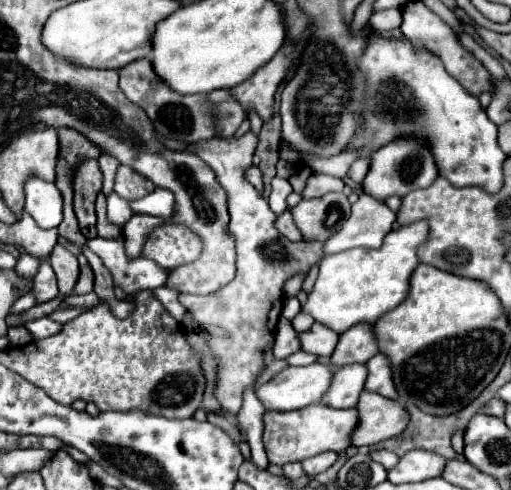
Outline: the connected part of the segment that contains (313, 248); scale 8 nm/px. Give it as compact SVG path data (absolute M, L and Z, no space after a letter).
M247 132L241 138L229 138L229 140L221 140L221 138L211 138L211 140L203 140L197 146L191 146L189 150L193 150L195 154L199 154L213 170L215 176L219 180L219 184L223 186L225 194L227 194L227 208L229 208L229 232L235 236L235 244L237 244L237 274L235 278L225 284L223 288L207 294L207 296L197 296L197 294L179 294L179 302L199 320L199 322L209 322L215 326L223 326L231 336L227 340L223 338L211 338L205 336L205 340L209 342L211 350L219 356L219 382L215 388L215 396L221 402L221 408L229 414L235 416L241 408L241 394L245 390L245 386L255 384L261 368L263 368L263 352L267 348L273 346L273 332L277 328L277 320L281 316L281 304L283 304L283 282L297 272L309 272L309 268L319 262L319 258L323 256L323 242L291 242L287 240L277 228L275 228L275 214L271 212L267 200L257 194L257 190L245 180L245 170L251 166L251 158L253 158L253 150L257 146L257 136L253 132Z

